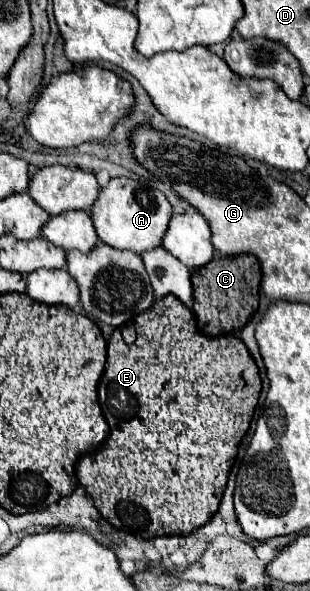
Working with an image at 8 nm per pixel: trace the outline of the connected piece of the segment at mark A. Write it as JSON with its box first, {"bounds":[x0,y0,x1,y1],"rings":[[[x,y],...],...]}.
{"bounds":[90,178,172,254],"rings":[[[112,178],[108,186],[100,188],[100,194],[90,208],[94,230],[104,244],[110,244],[112,248],[132,250],[138,254],[160,246],[170,216],[172,208],[160,190],[142,186],[140,182],[130,178]]]}

